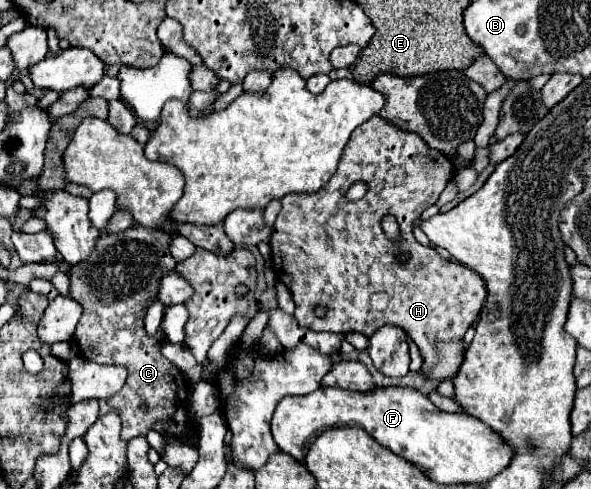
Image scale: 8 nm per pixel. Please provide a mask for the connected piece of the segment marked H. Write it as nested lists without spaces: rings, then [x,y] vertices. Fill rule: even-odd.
[[[374,116],[354,130],[354,136],[350,136],[342,152],[342,160],[328,184],[324,184],[310,196],[302,196],[300,192],[284,196],[282,210],[274,222],[274,232],[270,238],[272,270],[294,298],[294,316],[298,324],[316,332],[360,332],[364,336],[372,336],[372,332],[376,332],[384,324],[394,324],[408,332],[408,336],[416,342],[422,356],[420,374],[434,380],[452,380],[458,374],[464,356],[462,338],[484,306],[486,286],[474,270],[452,260],[442,260],[434,248],[418,244],[412,234],[416,218],[420,218],[420,214],[428,206],[436,204],[450,178],[452,164],[446,154],[432,150],[414,132],[400,130],[394,124],[388,124],[384,118]],[[354,182],[364,182],[368,186],[364,198],[358,202],[350,202],[346,198],[346,192]],[[386,214],[398,220],[400,240],[386,238],[382,230],[382,218]],[[398,250],[408,250],[410,264],[402,266],[396,260]],[[378,292],[388,296],[388,304],[384,310],[372,308],[372,296]],[[316,304],[328,306],[324,318],[318,318],[314,314]]]

